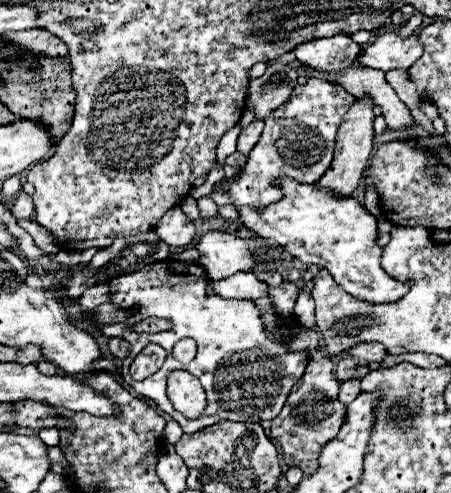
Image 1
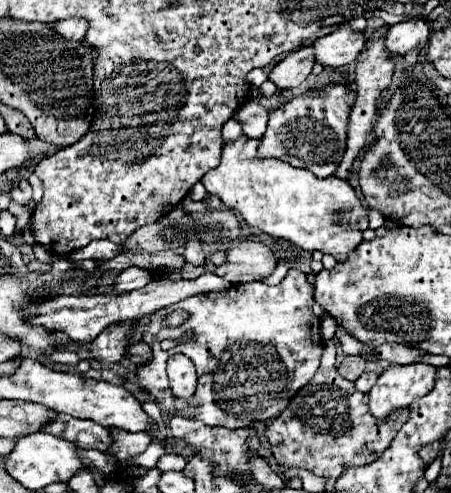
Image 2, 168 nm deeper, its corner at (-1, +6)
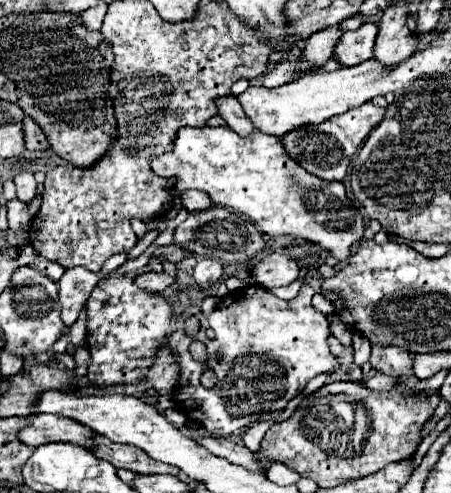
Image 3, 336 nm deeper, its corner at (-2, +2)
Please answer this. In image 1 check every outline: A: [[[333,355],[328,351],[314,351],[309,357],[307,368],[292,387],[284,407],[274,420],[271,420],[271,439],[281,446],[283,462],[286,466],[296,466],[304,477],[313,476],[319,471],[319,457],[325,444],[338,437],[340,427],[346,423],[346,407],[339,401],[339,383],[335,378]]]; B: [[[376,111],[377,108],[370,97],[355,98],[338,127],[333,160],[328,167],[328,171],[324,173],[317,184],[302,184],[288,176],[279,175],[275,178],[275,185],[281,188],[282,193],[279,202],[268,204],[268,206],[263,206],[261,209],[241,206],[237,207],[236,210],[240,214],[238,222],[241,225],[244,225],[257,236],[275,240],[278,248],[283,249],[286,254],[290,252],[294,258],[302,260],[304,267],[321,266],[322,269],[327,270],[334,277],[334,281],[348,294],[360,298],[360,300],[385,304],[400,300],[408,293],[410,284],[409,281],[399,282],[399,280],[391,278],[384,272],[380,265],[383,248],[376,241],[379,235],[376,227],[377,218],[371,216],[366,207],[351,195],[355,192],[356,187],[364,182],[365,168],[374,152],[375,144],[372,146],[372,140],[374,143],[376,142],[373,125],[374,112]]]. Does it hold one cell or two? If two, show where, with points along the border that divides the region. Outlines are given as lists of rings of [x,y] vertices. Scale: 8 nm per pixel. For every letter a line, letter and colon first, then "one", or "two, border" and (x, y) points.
A: one
B: two, border (314, 185), (328, 187), (337, 194), (350, 195)

